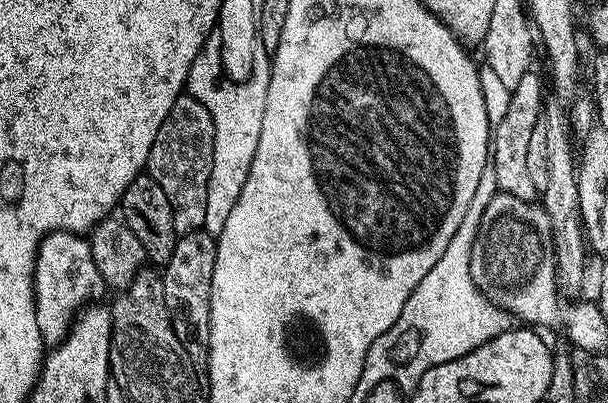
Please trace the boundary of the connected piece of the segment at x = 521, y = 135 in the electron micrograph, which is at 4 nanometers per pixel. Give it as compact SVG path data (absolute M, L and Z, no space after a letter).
M530 69L524 74L522 81L514 85L507 98L506 117L495 127L490 139L490 161L497 170L497 185L503 194L511 195L514 191L528 191L535 196L537 191L526 171L526 159L532 151L531 137L534 135L534 127L542 119L542 112L546 107L544 83L535 75L535 70Z

